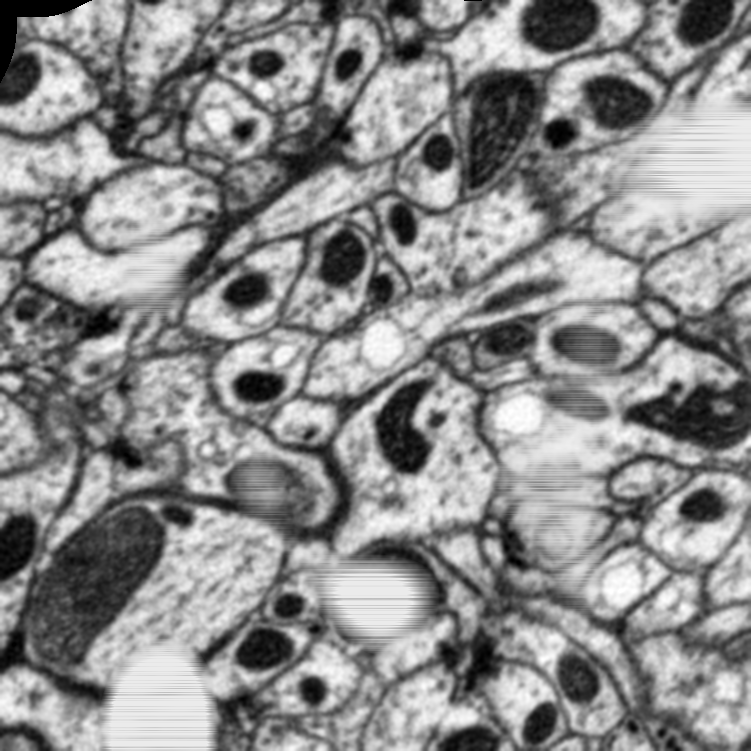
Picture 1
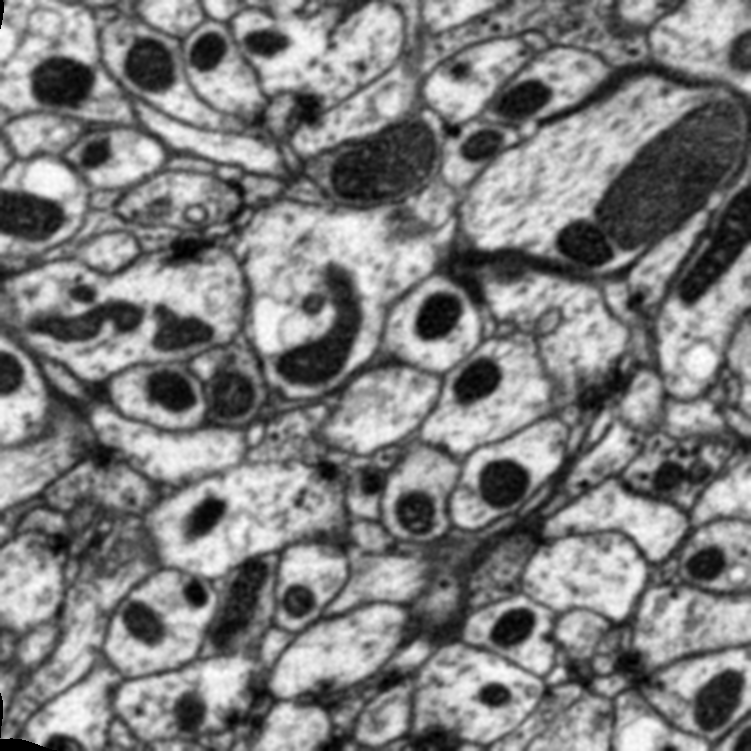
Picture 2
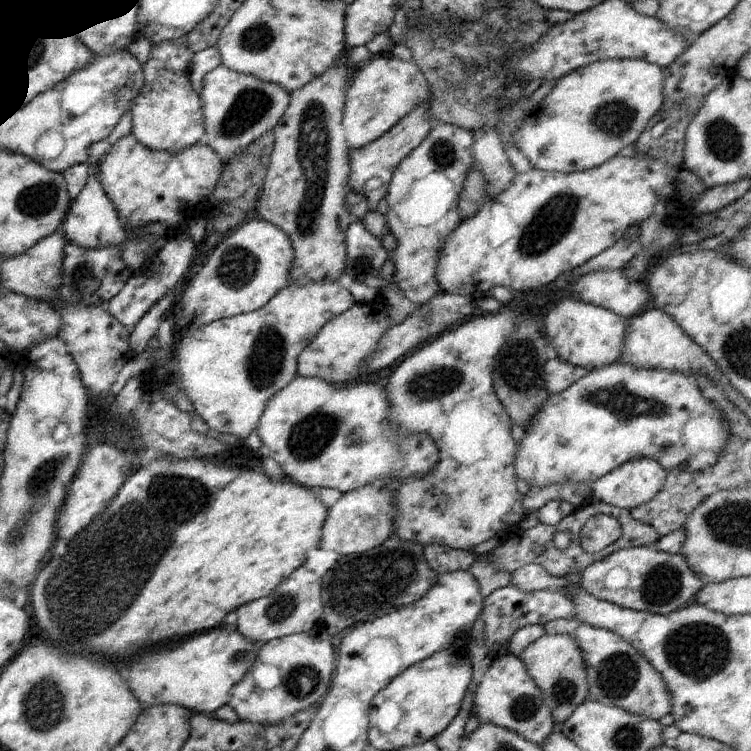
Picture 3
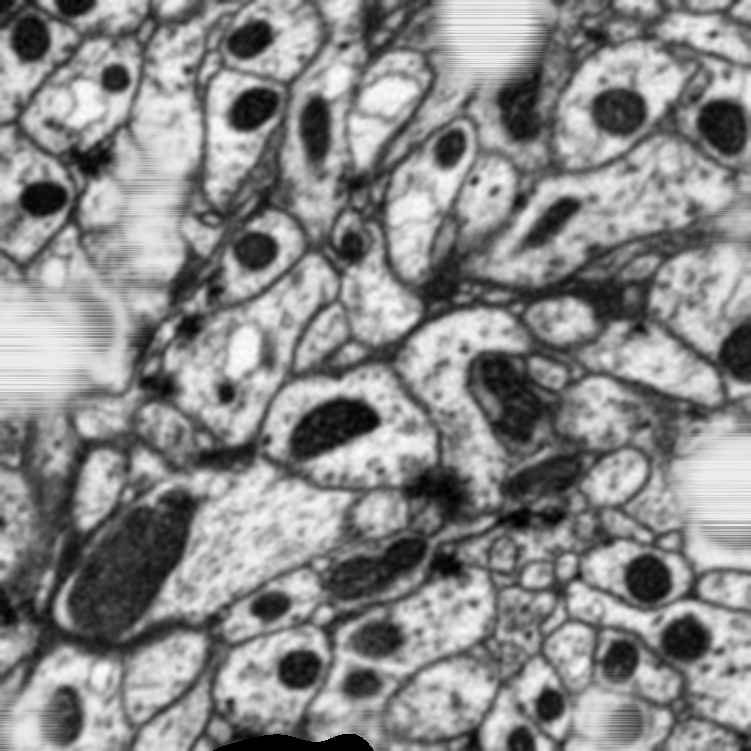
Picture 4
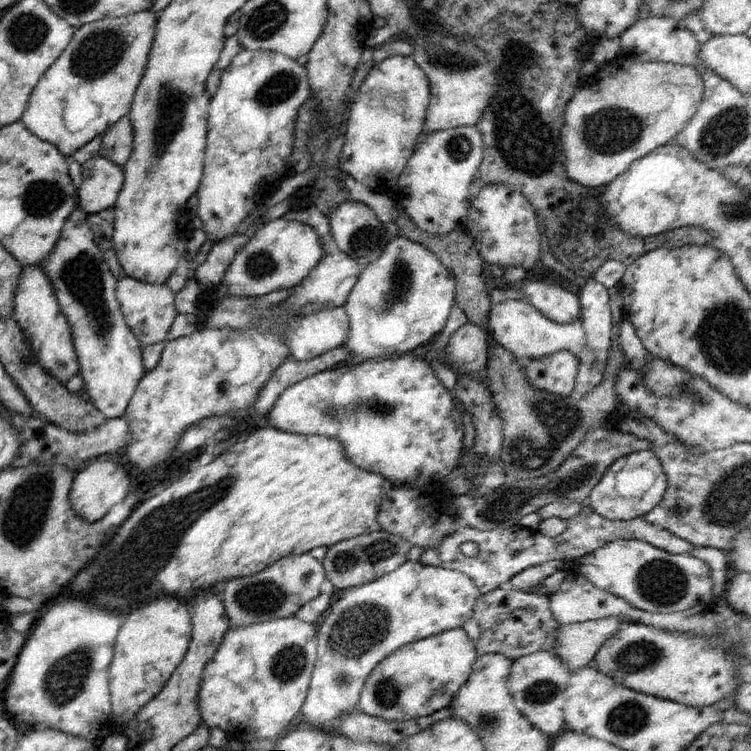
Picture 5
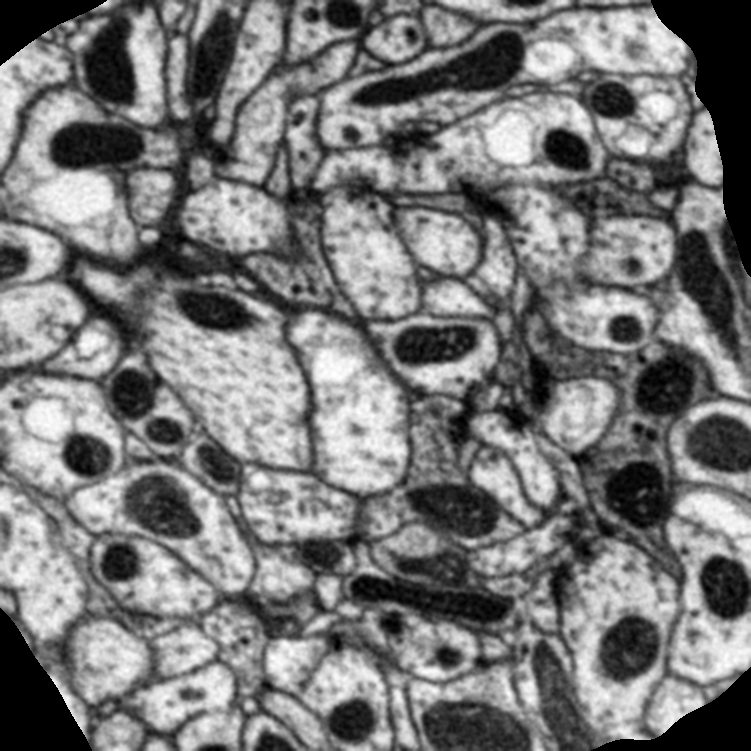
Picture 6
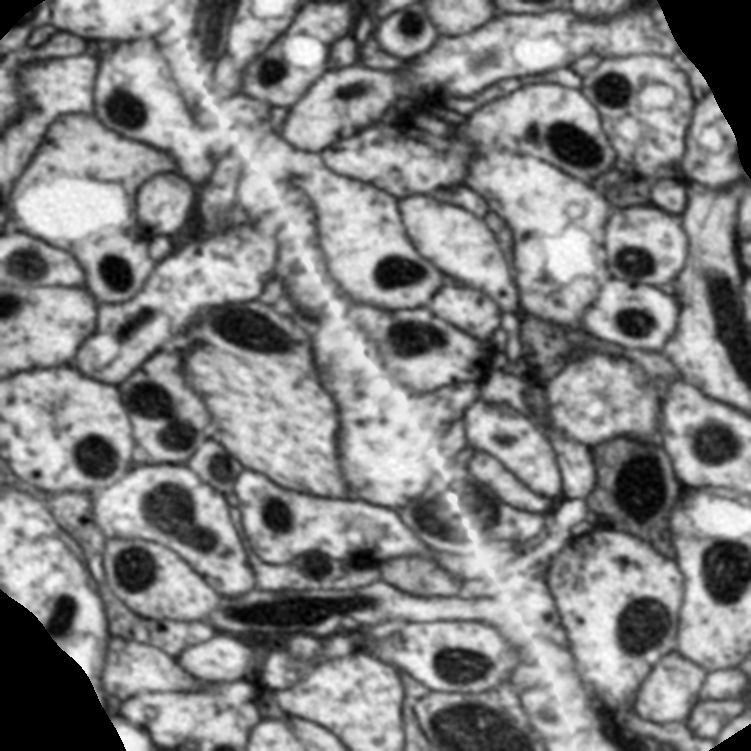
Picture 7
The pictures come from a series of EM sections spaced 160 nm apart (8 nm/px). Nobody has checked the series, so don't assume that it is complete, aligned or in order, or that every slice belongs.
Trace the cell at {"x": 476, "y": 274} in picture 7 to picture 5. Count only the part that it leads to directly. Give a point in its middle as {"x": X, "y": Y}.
{"x": 285, "y": 252}

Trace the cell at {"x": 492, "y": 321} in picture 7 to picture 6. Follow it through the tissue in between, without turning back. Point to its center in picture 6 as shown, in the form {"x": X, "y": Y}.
{"x": 450, "y": 297}

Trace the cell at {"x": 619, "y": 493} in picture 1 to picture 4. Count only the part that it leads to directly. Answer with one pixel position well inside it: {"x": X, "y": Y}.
{"x": 618, "y": 477}

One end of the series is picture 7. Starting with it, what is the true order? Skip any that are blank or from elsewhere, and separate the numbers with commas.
7, 6, 5, 4, 3, 2, 1

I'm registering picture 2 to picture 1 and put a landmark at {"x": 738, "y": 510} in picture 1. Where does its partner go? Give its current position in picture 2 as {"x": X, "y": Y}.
{"x": 9, "y": 215}

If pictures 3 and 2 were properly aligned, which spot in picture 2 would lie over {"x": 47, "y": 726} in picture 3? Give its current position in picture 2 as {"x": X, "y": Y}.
{"x": 739, "y": 37}

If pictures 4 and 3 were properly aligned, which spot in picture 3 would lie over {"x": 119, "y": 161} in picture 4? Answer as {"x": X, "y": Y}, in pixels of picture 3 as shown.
{"x": 118, "y": 163}

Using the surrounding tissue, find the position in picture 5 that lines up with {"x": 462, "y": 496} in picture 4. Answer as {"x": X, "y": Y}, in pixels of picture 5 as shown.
{"x": 456, "y": 506}

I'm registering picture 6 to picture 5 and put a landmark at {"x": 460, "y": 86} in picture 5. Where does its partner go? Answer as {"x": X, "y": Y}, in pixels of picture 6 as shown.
{"x": 674, "y": 293}

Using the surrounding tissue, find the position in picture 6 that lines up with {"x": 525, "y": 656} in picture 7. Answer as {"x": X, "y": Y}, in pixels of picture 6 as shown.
{"x": 515, "y": 651}

